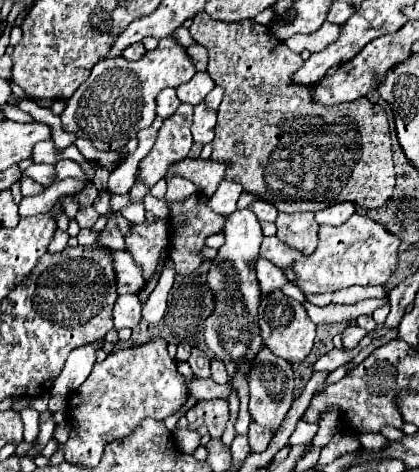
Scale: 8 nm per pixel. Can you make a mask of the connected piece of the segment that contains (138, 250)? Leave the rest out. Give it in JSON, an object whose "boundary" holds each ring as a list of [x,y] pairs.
{"boundary":[[[155,219],[153,223],[133,223],[125,235],[125,251],[129,251],[135,263],[143,269],[145,283],[157,273],[159,257],[169,247],[167,235],[169,227],[165,219]]]}

